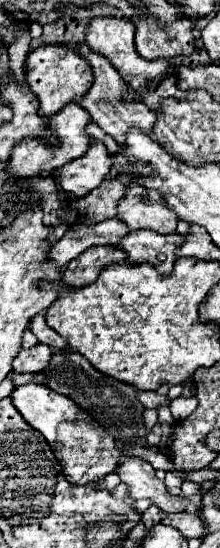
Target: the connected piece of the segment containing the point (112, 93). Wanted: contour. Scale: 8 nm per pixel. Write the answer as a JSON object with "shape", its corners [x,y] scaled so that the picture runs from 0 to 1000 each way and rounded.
{"shape":[[[386,95],[395,99],[395,109],[423,124],[423,139],[432,139],[432,150],[414,157],[414,164],[377,175],[377,182],[359,186],[405,208],[414,208],[414,219],[432,226],[450,226],[468,234],[477,245],[514,248],[532,259],[559,255],[559,248],[577,245],[577,234],[595,230],[623,230],[641,234],[650,241],[686,241],[695,226],[705,226],[705,204],[686,204],[650,186],[632,182],[568,182],[577,168],[586,168],[586,157],[568,153],[568,146],[541,139],[541,131],[495,117],[486,106],[432,99],[432,95]]]}

